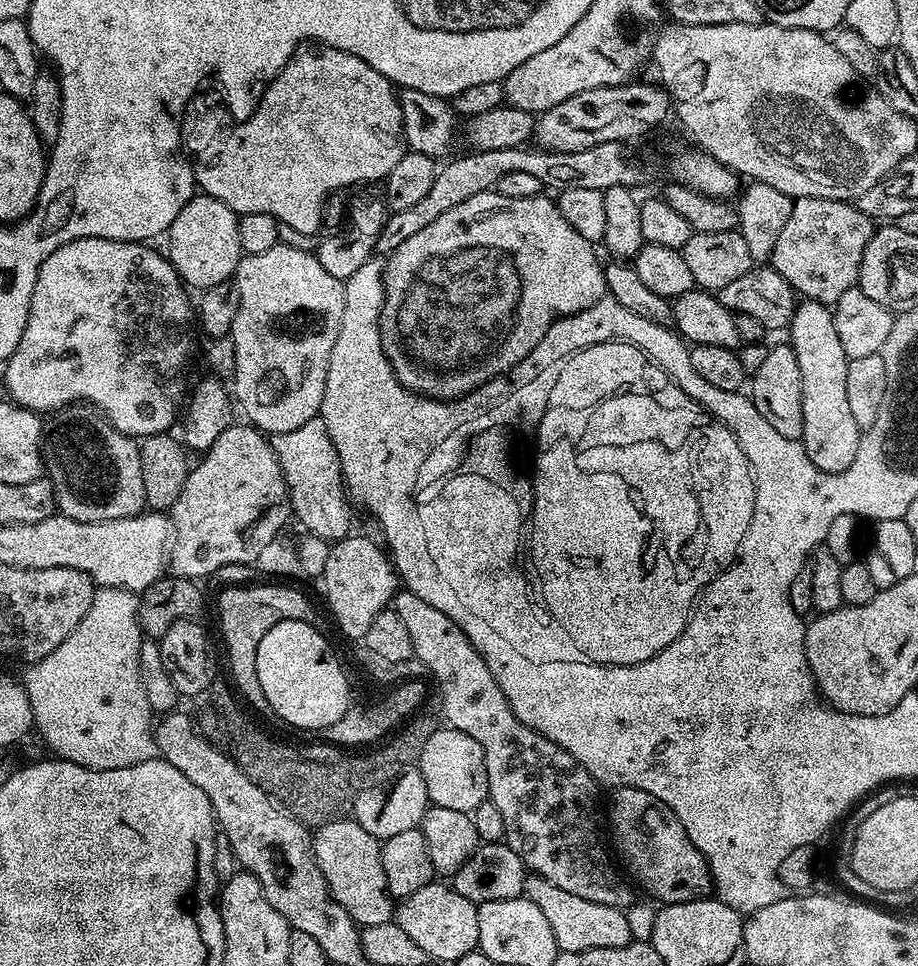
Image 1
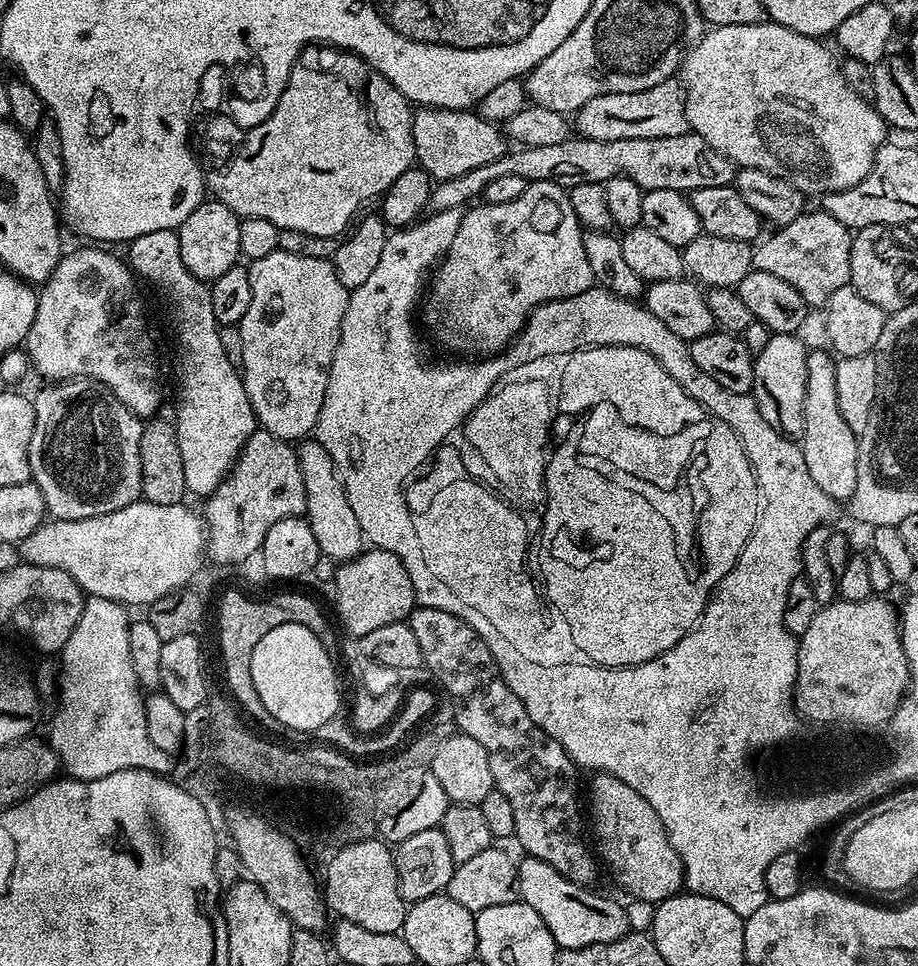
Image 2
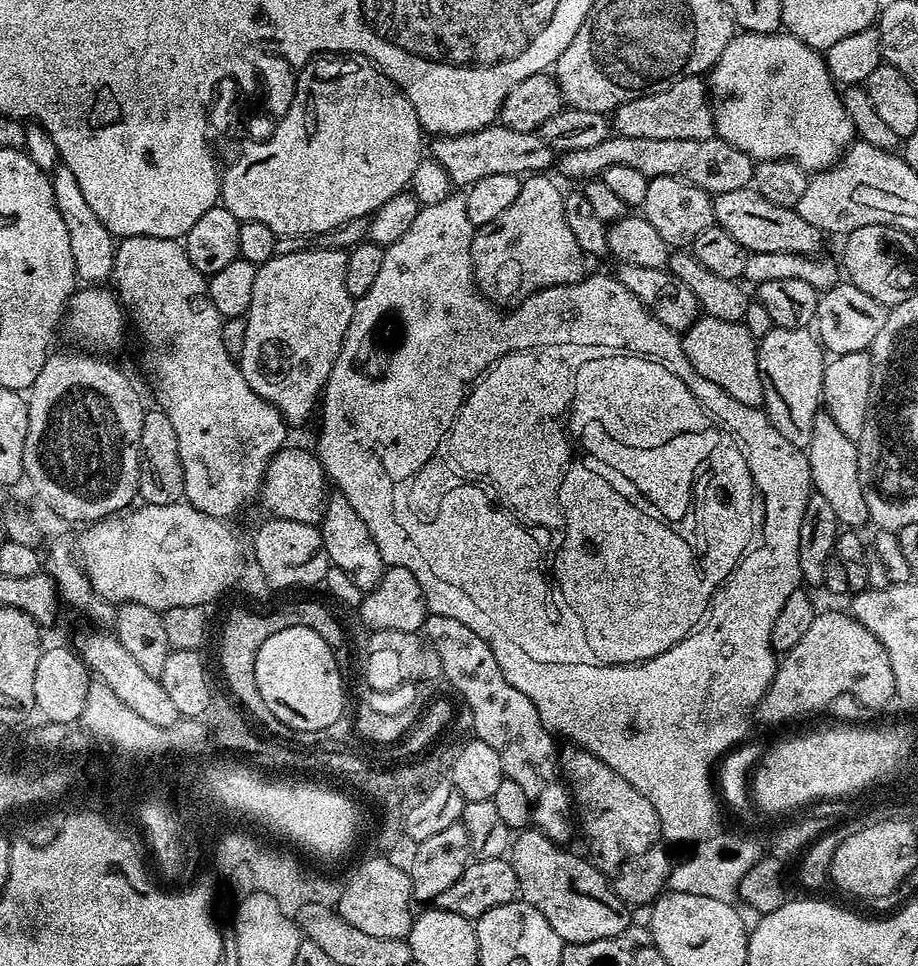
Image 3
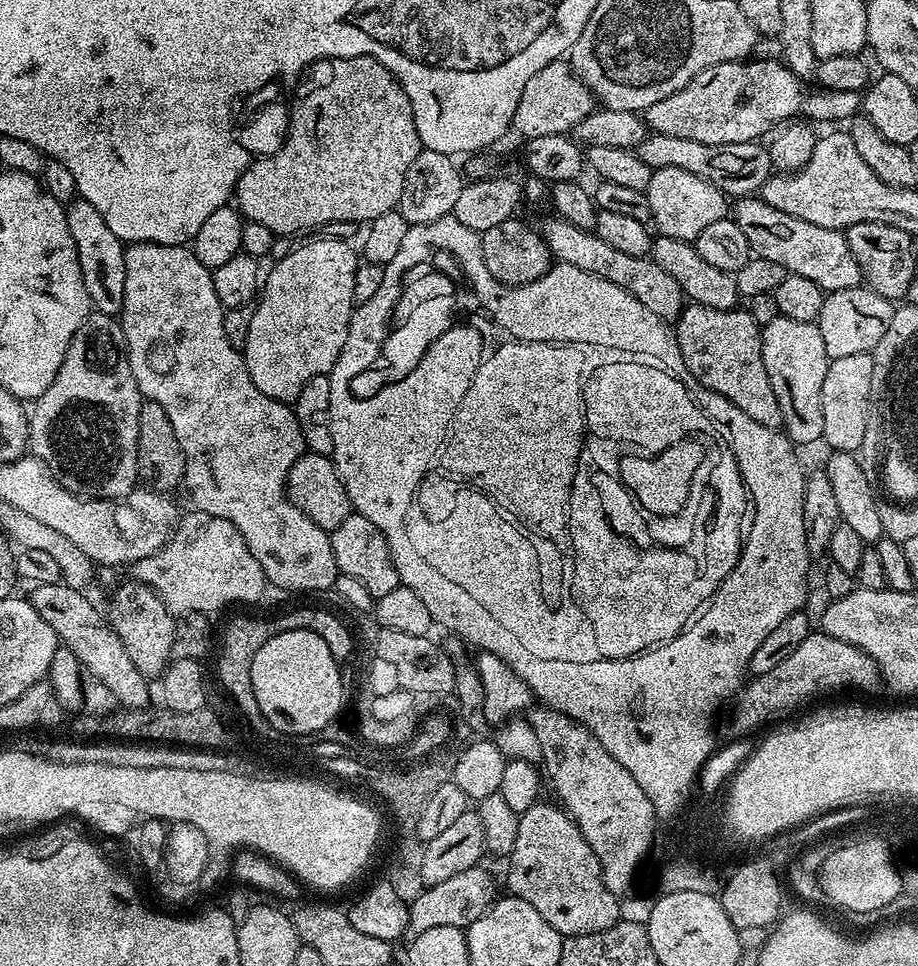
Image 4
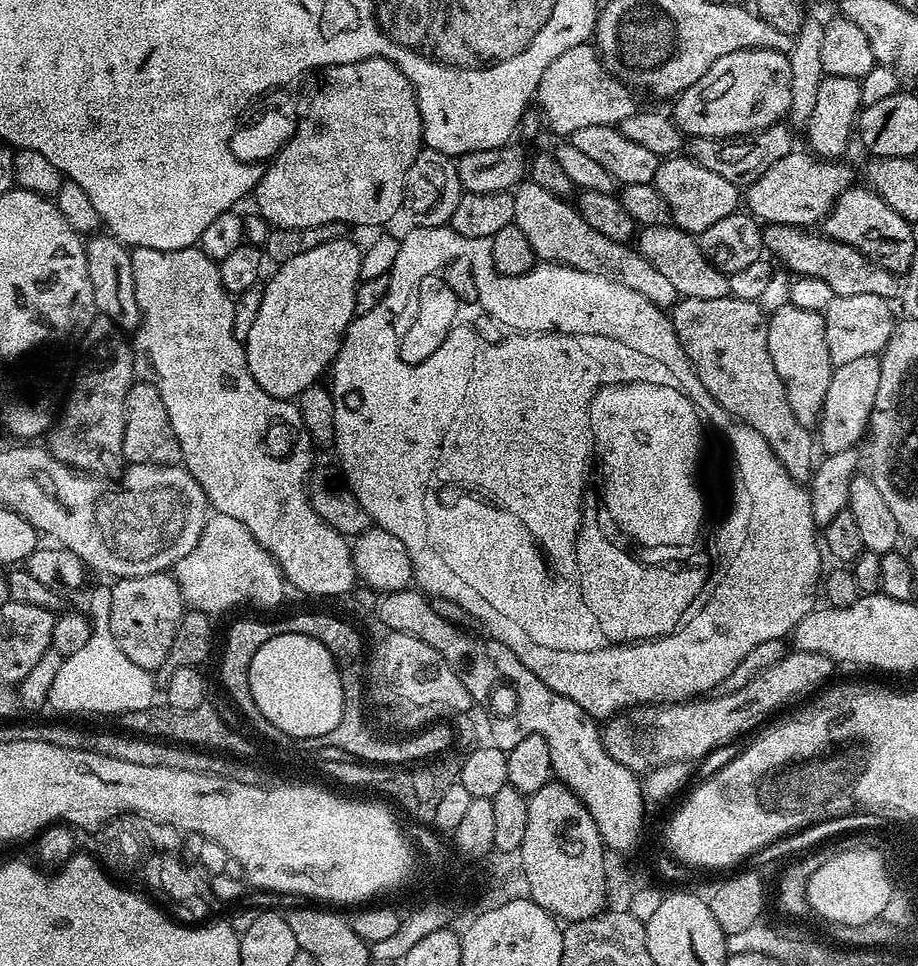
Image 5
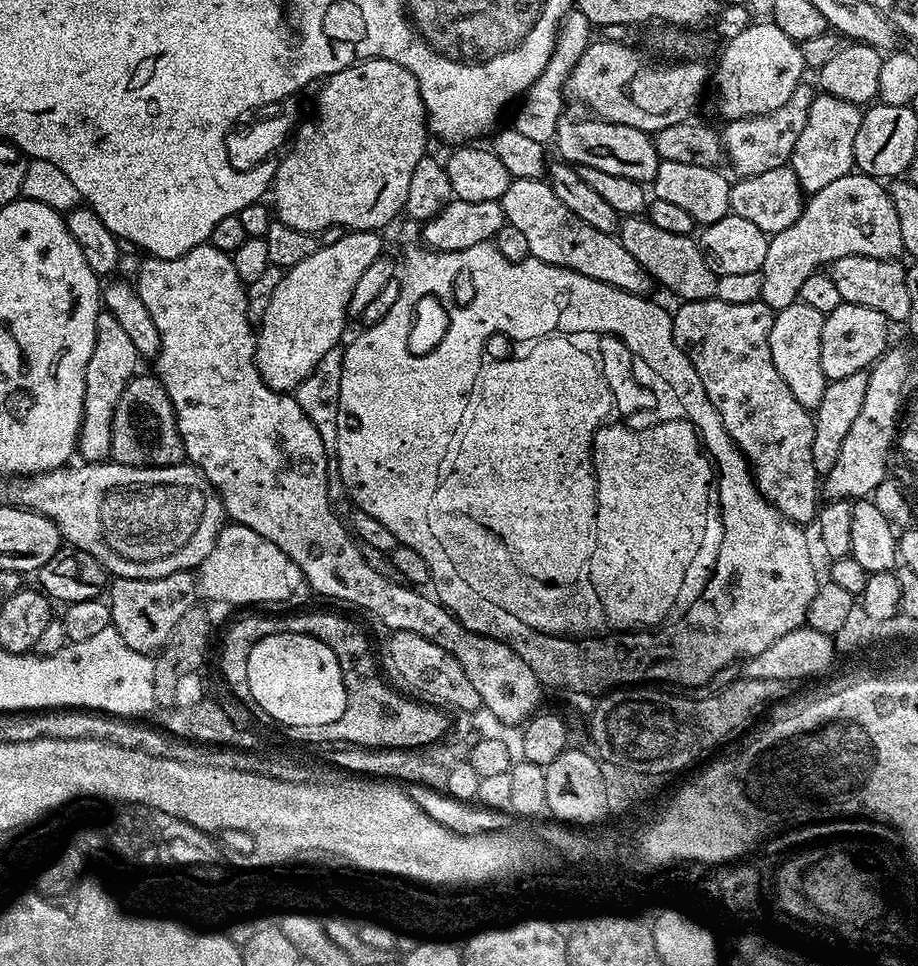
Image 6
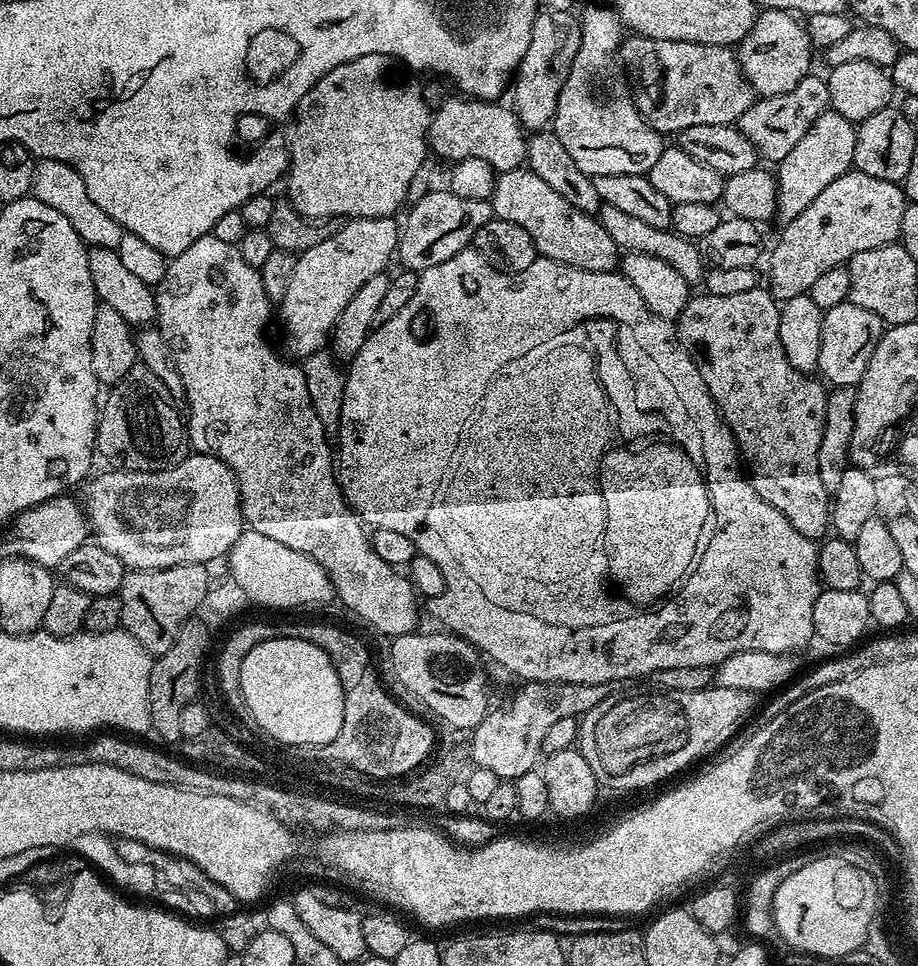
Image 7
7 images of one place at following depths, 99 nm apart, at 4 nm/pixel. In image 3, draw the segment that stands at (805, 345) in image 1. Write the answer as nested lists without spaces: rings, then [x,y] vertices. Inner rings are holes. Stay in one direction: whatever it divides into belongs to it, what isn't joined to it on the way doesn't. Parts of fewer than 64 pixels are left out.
[[[825,410],[814,418],[814,430],[810,434],[807,446],[808,469],[812,475],[812,486],[815,492],[822,494],[830,502],[834,514],[838,514],[841,525],[856,530],[859,524],[868,524],[868,498],[864,494],[862,483],[862,469],[860,467],[860,449],[857,441],[846,438],[842,434],[834,418]]]

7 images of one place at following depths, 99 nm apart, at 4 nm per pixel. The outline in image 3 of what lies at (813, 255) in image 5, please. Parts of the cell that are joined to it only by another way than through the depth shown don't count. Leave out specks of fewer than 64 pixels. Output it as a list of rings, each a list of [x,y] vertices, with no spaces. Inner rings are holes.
[[[749,186],[742,190],[726,190],[726,194],[712,196],[715,227],[726,230],[748,253],[765,252],[766,254],[802,254],[810,256],[819,253],[822,234],[806,218],[796,213],[795,208],[778,206]]]

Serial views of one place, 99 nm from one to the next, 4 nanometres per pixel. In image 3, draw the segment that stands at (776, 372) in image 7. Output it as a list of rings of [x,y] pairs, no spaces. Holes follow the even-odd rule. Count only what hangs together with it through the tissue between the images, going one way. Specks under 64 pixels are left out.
[[[701,315],[682,333],[680,341],[686,358],[690,358],[690,366],[694,366],[702,378],[722,386],[730,398],[738,398],[738,402],[746,402],[746,406],[763,405],[762,374],[758,370],[756,353],[758,340],[746,330],[743,322],[722,322],[722,318]]]

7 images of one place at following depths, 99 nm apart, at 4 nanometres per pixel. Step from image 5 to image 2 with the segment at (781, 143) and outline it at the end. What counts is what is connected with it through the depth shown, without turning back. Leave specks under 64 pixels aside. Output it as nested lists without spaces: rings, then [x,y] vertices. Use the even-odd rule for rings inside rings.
[[[691,130],[674,138],[622,138],[611,142],[578,136],[557,145],[519,147],[458,178],[439,181],[432,189],[427,209],[431,213],[461,209],[469,205],[472,198],[481,197],[486,186],[503,175],[517,175],[528,183],[552,181],[565,190],[589,182],[603,184],[612,177],[630,178],[638,182],[645,193],[650,190],[678,190],[691,194],[694,190],[702,190],[702,186],[729,186],[735,181],[737,171],[737,165],[726,158],[726,154],[718,154],[706,138]]]

